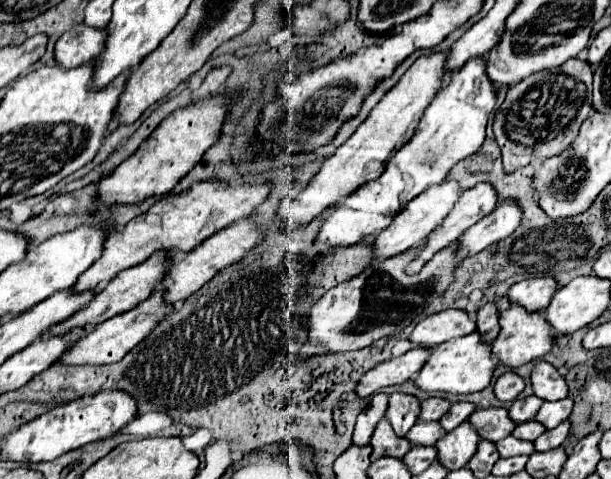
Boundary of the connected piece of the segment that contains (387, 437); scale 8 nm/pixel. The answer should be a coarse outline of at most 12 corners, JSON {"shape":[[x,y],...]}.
{"shape":[[387,419],[377,425],[369,445],[371,461],[401,459],[411,449],[393,433]]}

